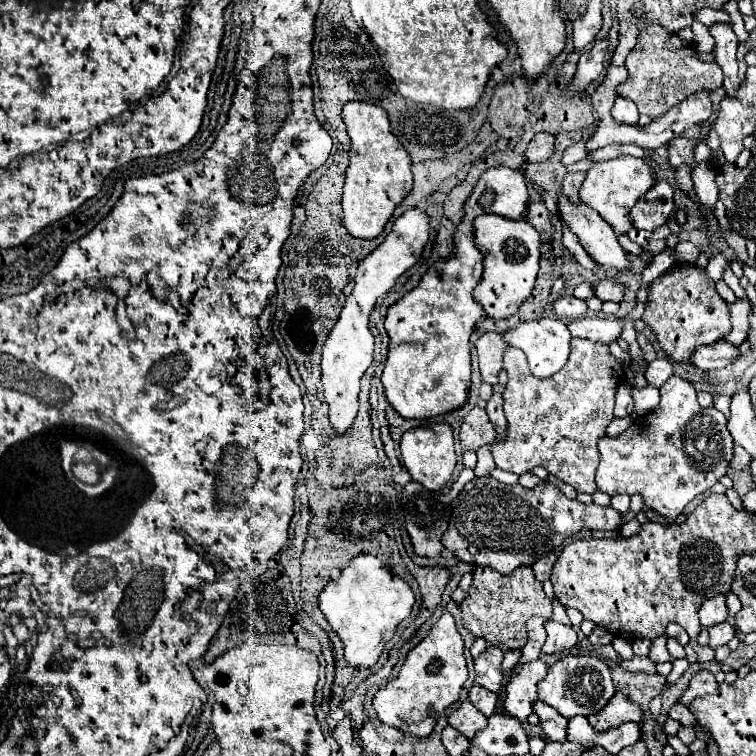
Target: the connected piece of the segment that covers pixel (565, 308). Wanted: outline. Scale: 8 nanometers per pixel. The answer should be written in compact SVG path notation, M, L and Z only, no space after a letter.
M562 295L552 303L552 313L558 319L566 319L566 321L572 321L576 317L584 317L586 311L588 311L586 301L580 301L572 295Z

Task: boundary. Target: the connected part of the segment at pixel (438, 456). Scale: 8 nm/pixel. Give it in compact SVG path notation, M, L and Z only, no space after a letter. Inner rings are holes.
M432 423L428 427L406 431L400 439L400 451L402 451L402 461L410 471L412 479L422 483L430 491L440 491L450 481L456 465L456 453L454 453L452 427L448 423Z

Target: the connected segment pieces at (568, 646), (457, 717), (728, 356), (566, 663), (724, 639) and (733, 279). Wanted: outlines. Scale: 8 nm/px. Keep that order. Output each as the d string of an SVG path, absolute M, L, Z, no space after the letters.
M546 621L548 639L542 647L542 653L570 653L578 645L578 635L570 625L562 625L556 621Z
M468 699L454 713L448 715L448 725L464 733L468 739L472 739L476 731L484 729L486 723L488 723L488 717L482 715Z
M718 341L712 345L700 345L692 351L690 363L702 371L722 369L738 357L738 349L728 345L726 341Z
M566 655L560 661L556 661L550 669L546 679L538 683L538 699L550 707L554 707L560 715L566 719L572 719L576 715L592 715L604 709L604 705L610 701L610 697L616 693L610 677L610 669L604 661L590 657L590 655Z
M718 623L716 627L708 627L708 633L710 633L710 647L720 647L720 645L726 645L734 635L734 627L730 627L728 623Z
M726 267L726 271L724 271L724 281L726 281L726 285L736 293L738 299L746 299L746 293L744 293L744 289L742 289L738 277L730 271L730 267Z

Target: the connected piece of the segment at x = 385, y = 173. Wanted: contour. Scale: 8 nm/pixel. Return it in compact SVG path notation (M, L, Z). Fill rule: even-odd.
M348 101L342 109L342 119L352 139L350 165L346 169L342 195L344 227L352 237L374 239L384 231L396 205L400 205L404 197L412 191L410 155L392 135L388 115L382 107L364 101Z

